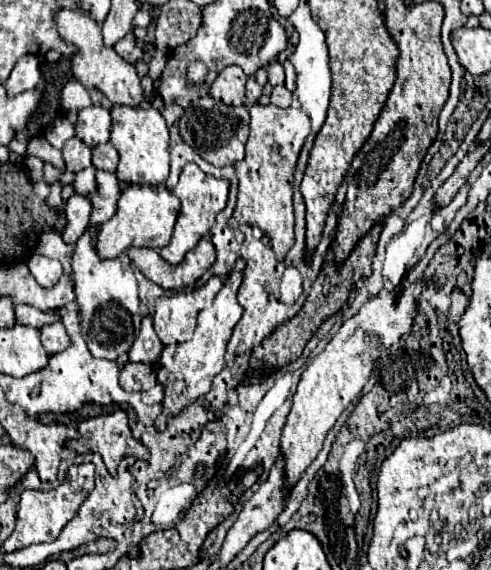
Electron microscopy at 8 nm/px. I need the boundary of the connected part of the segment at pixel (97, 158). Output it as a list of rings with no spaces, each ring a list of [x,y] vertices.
[[[111,142],[99,144],[93,148],[93,164],[95,168],[103,168],[103,170],[115,170],[119,164],[119,152],[115,150],[115,146]]]

